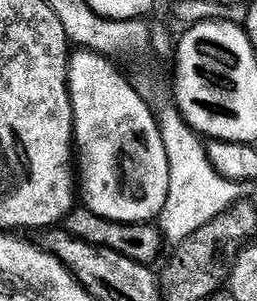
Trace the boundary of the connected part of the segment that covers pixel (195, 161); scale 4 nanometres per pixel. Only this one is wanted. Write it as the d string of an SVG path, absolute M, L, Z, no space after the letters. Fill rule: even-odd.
M179 122L164 123L161 128L169 162L169 192L159 217L159 228L173 244L181 243L196 230L202 229L207 222L225 212L235 200L231 192L232 183L214 171L202 139L189 125Z

